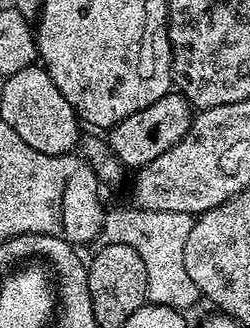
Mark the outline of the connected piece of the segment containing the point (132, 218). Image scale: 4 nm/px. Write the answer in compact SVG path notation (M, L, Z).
M136 206L129 207L116 208L103 215L97 243L132 246L132 250L140 254L144 270L148 274L147 301L151 304L187 310L186 308L192 307L200 300L196 282L192 282L187 268L184 267L184 242L188 242L188 234L192 234L195 217L188 212L157 212Z

